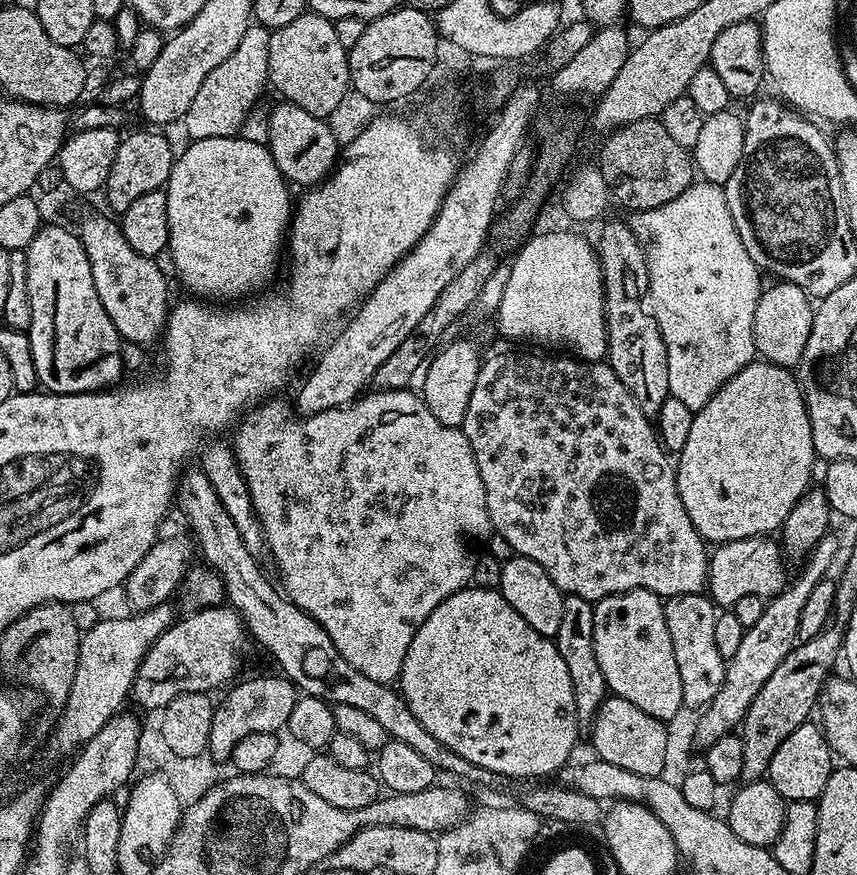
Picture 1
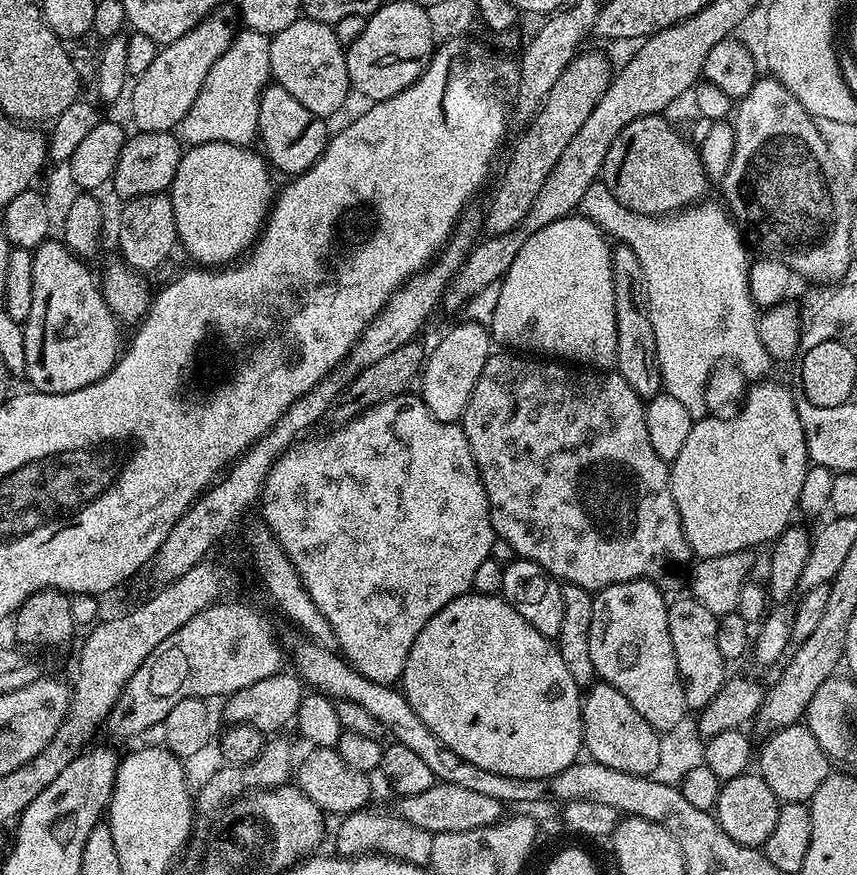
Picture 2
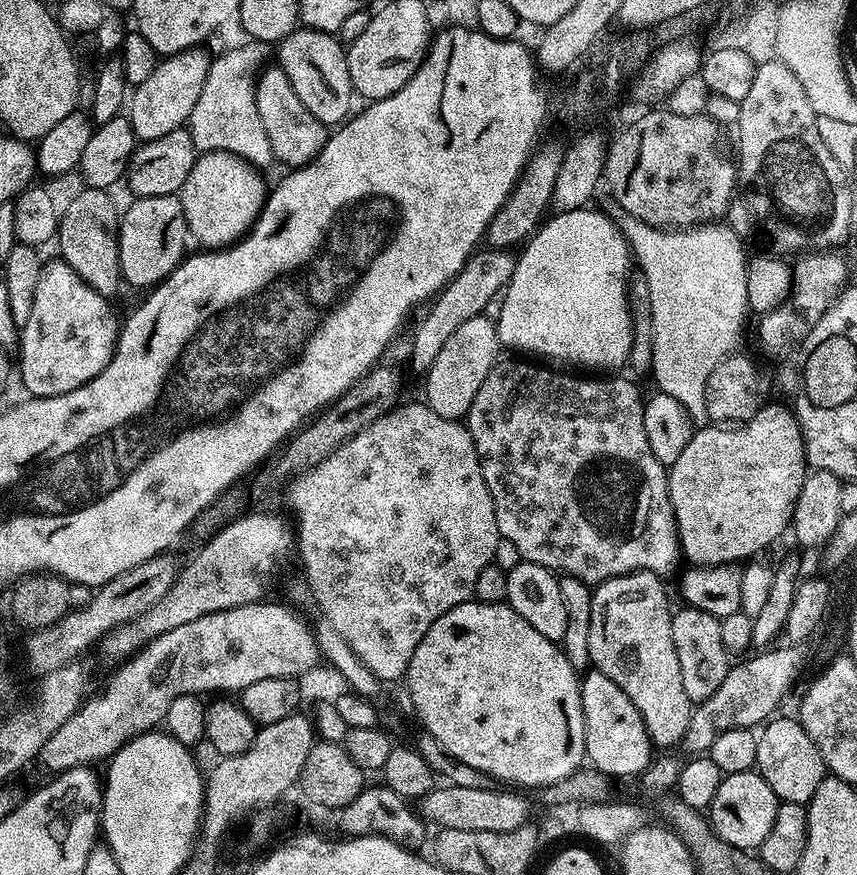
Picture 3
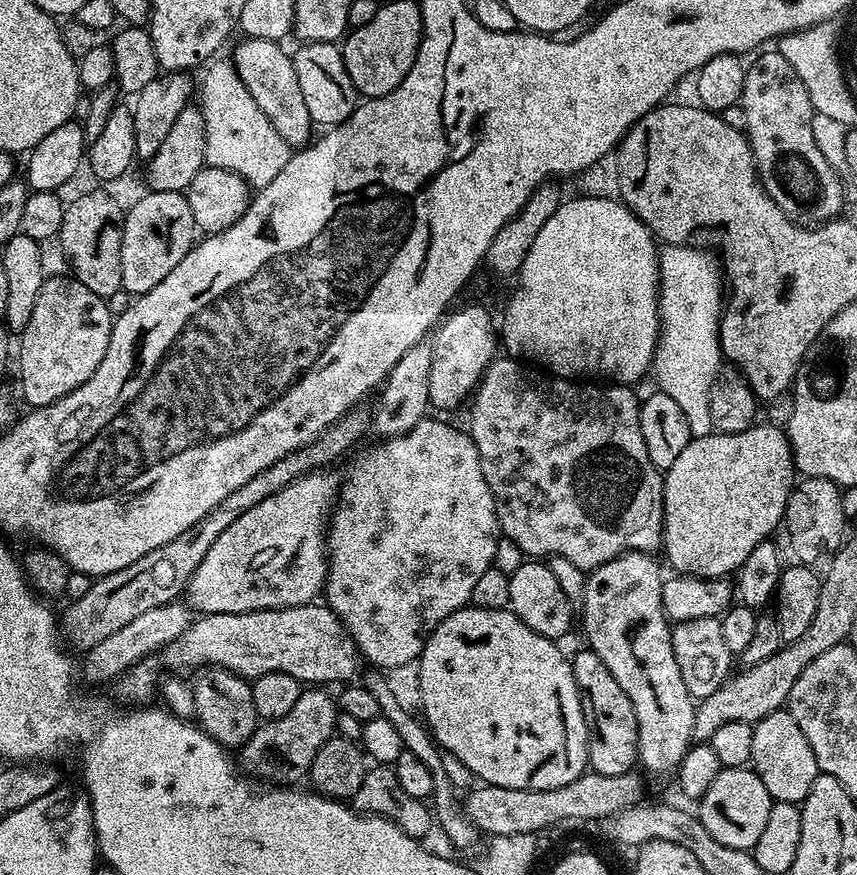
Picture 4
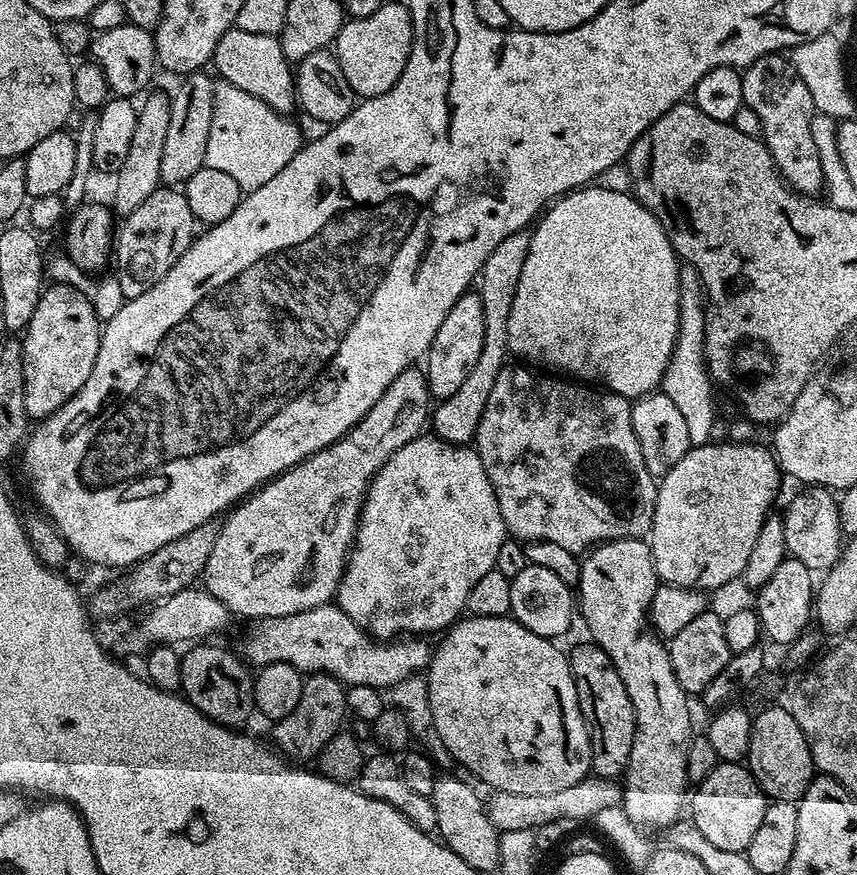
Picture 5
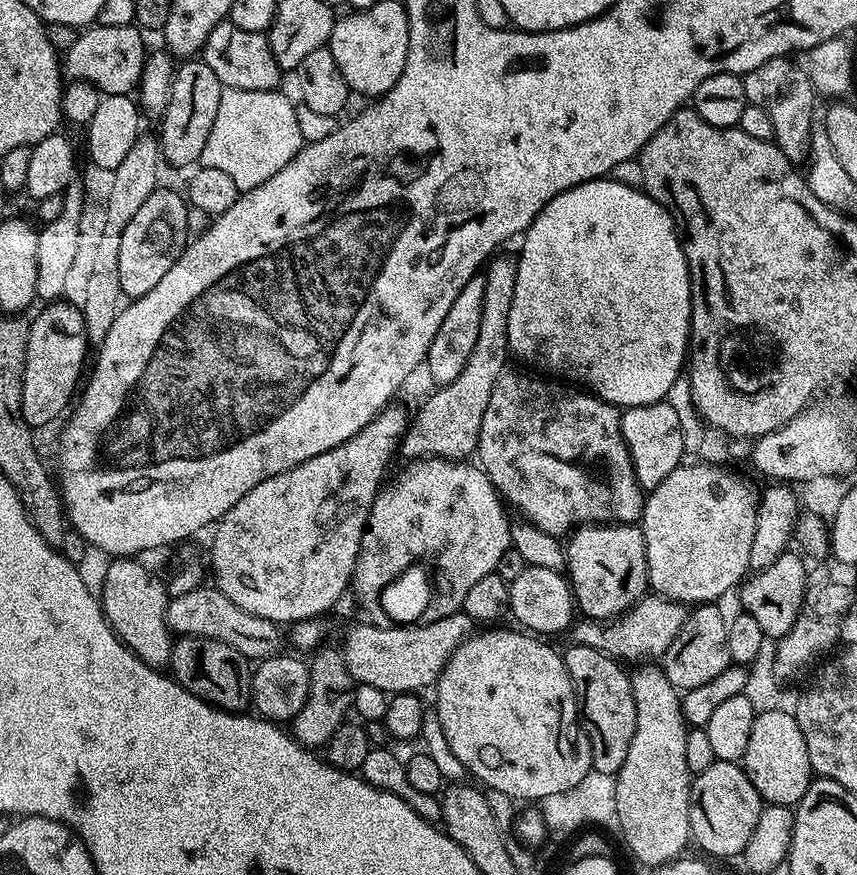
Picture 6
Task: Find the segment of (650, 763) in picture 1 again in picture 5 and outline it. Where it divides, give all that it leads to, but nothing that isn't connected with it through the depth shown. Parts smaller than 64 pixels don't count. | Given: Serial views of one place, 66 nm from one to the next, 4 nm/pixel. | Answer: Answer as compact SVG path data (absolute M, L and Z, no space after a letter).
M595 642L580 644L568 656L568 665L574 678L574 686L578 694L578 706L585 724L588 725L588 736L592 740L591 771L600 778L616 778L628 767L630 746L636 733L636 715L630 702L630 694L626 694L626 686L622 686L622 678L618 678L618 670L614 662L610 662L610 654L602 650Z

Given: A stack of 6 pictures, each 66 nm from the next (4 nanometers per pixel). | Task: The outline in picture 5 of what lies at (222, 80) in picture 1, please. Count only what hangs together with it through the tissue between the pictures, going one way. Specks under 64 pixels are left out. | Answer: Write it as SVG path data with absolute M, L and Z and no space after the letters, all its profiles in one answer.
M217 83L204 167L230 174L244 194L266 186L296 153L297 145L292 144L292 124L288 119L287 115L266 106L262 98L254 98L254 94L246 94L246 90L238 90L233 84Z

